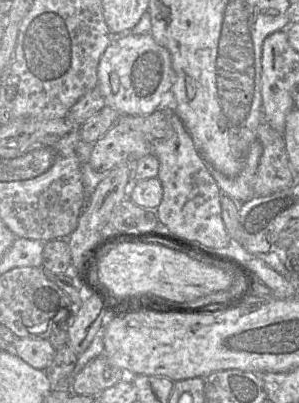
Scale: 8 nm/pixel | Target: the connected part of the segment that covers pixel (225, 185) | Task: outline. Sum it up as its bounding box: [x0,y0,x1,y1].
[209,141,263,203]

